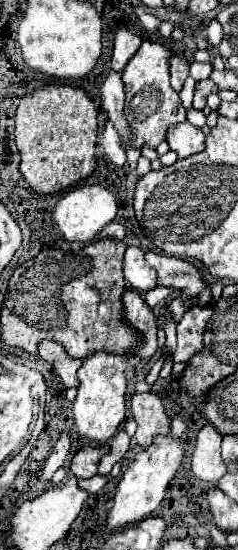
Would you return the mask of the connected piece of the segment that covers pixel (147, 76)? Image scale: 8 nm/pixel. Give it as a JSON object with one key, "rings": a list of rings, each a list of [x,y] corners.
{"rings":[[[144,40],[122,71],[122,81],[126,91],[124,113],[126,113],[126,121],[132,127],[132,137],[130,137],[132,149],[140,151],[144,145],[156,149],[158,143],[166,139],[166,131],[172,123],[176,125],[186,121],[186,109],[182,107],[178,93],[170,87],[170,75],[168,75],[170,55],[172,53],[164,45]]]}

